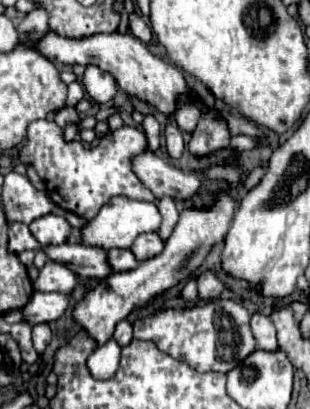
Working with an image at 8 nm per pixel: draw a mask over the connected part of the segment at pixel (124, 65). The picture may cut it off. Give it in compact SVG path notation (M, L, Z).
M47 32L39 40L39 52L49 60L55 58L63 66L97 64L101 70L113 74L113 78L117 80L117 84L123 92L151 104L153 110L163 112L167 116L175 114L175 110L179 108L179 102L187 102L187 104L203 102L203 98L199 94L197 96L193 94L193 88L185 82L185 78L177 66L153 56L141 40L137 40L129 34L111 32L111 34L95 34L89 38L81 38L81 40L71 40L71 38L63 38L55 32Z

